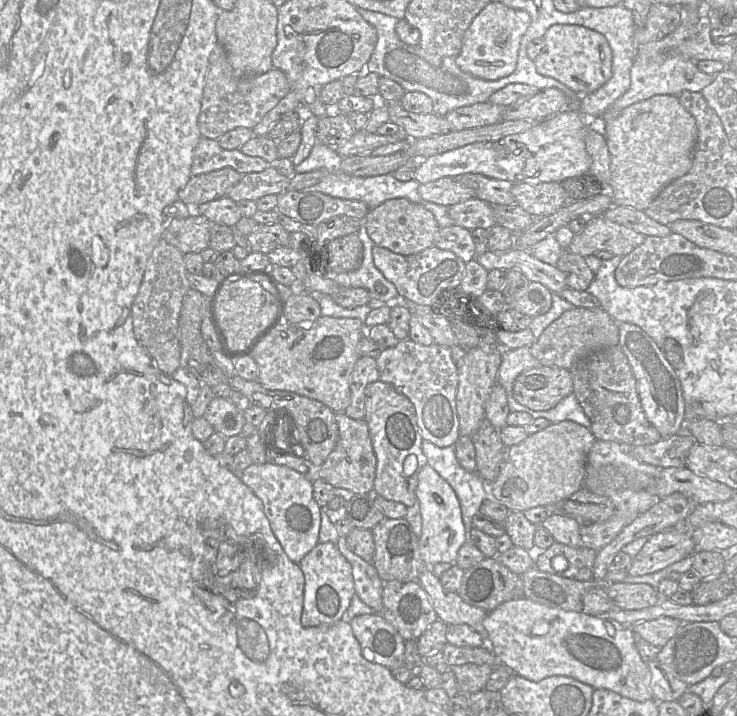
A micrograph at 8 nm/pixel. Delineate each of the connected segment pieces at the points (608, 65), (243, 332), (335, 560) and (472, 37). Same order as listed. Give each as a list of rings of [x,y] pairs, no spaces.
[[[555,24],[542,36],[544,46],[534,60],[539,74],[551,77],[578,95],[590,94],[612,76],[612,50],[603,34],[575,24]]]
[[[241,279],[226,285],[215,302],[215,317],[224,331],[231,349],[244,348],[251,339],[275,319],[281,312],[281,303],[273,291],[267,291],[259,282]]]
[[[318,543],[299,562],[304,575],[303,610],[301,624],[304,627],[332,624],[340,621],[356,594],[352,566],[336,543]]]
[[[490,1],[466,30],[461,50],[455,57],[456,64],[462,71],[486,80],[510,75],[516,69],[520,41],[530,22],[531,17],[526,11]]]

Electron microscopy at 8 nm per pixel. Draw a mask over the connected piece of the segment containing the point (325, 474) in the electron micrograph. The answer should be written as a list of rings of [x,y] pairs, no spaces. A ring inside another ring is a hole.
[[[335,413],[335,421],[339,429],[337,445],[325,462],[315,469],[315,476],[334,488],[349,490],[354,494],[368,494],[374,486],[377,463],[368,425],[364,419],[354,420],[344,413]]]

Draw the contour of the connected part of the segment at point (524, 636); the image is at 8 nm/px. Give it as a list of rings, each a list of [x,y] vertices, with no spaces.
[[[525,597],[502,603],[483,621],[488,643],[499,663],[533,682],[550,676],[567,676],[594,689],[607,689],[629,699],[654,699],[651,674],[636,647],[631,627],[598,616],[566,611]]]

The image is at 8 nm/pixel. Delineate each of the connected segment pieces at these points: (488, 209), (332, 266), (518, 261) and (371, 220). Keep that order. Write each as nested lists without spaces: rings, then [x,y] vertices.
[[[477,197],[449,206],[448,214],[454,224],[469,230],[475,228],[488,230],[497,224],[493,205]]]
[[[357,233],[333,239],[328,243],[328,263],[331,274],[356,270],[363,259],[363,244]]]
[[[511,248],[504,251],[487,250],[475,259],[488,271],[491,269],[519,269],[530,282],[539,282],[551,292],[560,294],[566,289],[566,276],[555,265],[536,258],[529,250]]]
[[[406,198],[389,199],[370,209],[363,219],[363,224],[375,245],[402,255],[415,254],[433,246],[436,232],[440,228],[434,215],[422,203]]]

